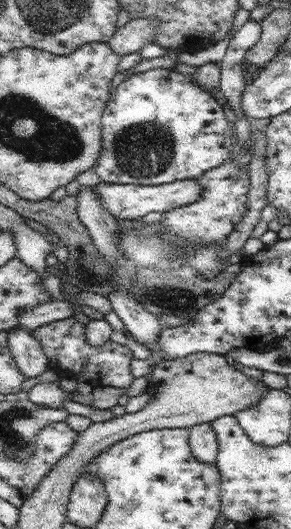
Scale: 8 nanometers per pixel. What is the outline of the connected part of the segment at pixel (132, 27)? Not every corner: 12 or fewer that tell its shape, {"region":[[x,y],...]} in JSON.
{"region":[[156,18],[130,20],[106,44],[118,56],[154,40]]}

